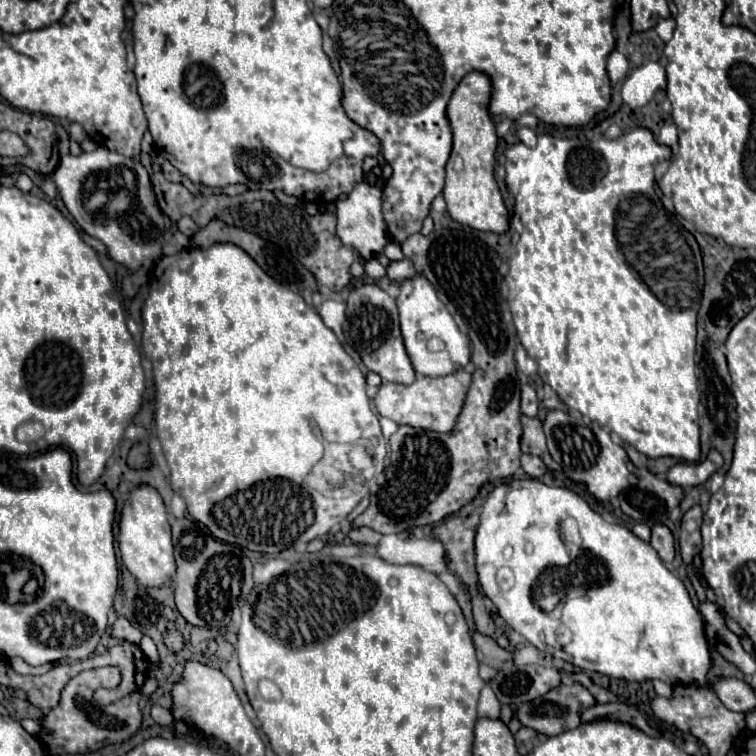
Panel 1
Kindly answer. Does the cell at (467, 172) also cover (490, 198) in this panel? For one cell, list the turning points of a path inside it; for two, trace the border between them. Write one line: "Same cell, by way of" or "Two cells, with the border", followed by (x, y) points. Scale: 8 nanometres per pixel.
Same cell, by way of (471, 191), (483, 204)

